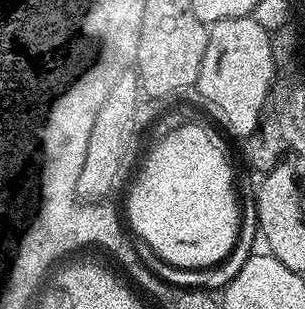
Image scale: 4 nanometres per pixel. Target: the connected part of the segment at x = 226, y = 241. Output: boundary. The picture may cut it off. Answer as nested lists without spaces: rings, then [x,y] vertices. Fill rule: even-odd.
[[[186,121],[181,128],[158,138],[153,144],[153,152],[146,157],[125,203],[125,211],[129,214],[128,230],[134,236],[137,234],[140,242],[151,245],[151,249],[167,260],[170,267],[214,267],[231,253],[241,225],[239,195],[233,192],[229,159],[217,144],[216,137],[203,124],[193,121]]]

